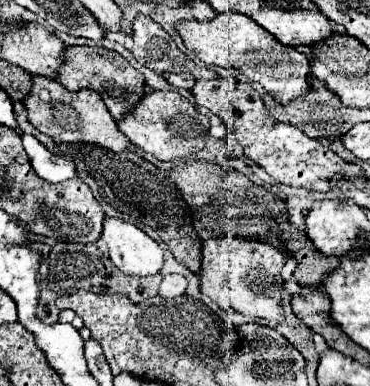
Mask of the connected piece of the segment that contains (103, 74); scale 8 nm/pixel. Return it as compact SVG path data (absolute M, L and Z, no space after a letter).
M67 47L63 57L61 71L57 75L57 81L61 81L63 87L69 91L81 91L81 89L93 89L101 95L111 115L119 121L125 113L133 111L139 103L139 99L145 97L145 79L139 71L135 71L117 51L105 49L105 47Z

